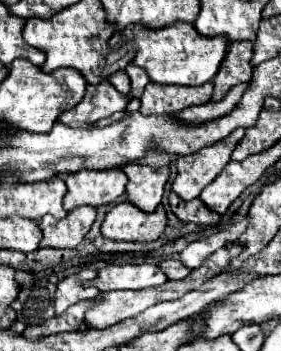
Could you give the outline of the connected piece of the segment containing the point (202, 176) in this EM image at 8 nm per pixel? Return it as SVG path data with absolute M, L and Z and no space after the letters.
M243 130L231 132L227 138L217 144L205 146L199 152L181 156L177 160L177 178L173 180L173 192L183 200L193 200L201 194L201 190L213 182L217 174L231 160L231 152L243 138Z

